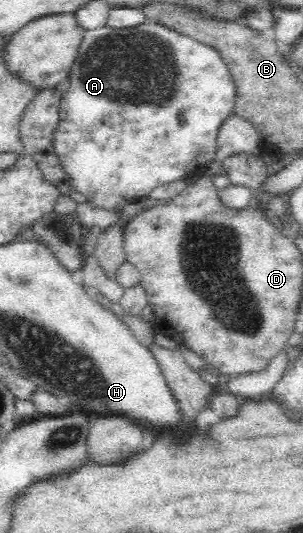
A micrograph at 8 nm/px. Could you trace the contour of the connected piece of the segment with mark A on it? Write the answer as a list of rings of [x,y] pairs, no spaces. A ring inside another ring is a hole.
[[[147,18],[142,24],[130,28],[113,28],[103,26],[88,30],[80,45],[80,52],[73,62],[70,73],[69,87],[60,101],[61,117],[54,133],[54,148],[59,159],[70,175],[70,184],[74,189],[85,195],[88,203],[105,208],[115,208],[122,202],[135,202],[146,196],[158,185],[172,185],[177,180],[186,179],[200,173],[201,169],[208,167],[216,160],[218,133],[224,128],[227,120],[236,115],[238,96],[237,78],[230,69],[229,63],[224,60],[224,54],[219,49],[204,42],[197,41],[189,34],[181,33],[176,29],[160,22],[160,19]]]

